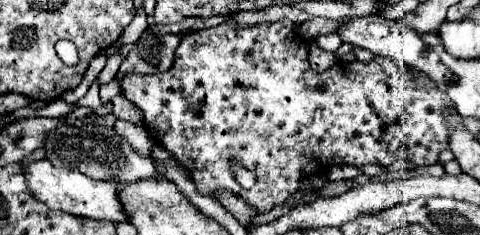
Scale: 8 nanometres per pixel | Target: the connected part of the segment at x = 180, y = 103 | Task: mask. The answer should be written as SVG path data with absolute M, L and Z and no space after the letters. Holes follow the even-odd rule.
M279 20L279 22L273 22L273 24L257 24L257 26L249 26L249 28L237 28L229 22L229 24L219 24L215 28L199 30L199 32L193 32L191 36L183 38L179 48L175 50L175 64L173 64L171 70L167 70L163 74L145 74L145 76L127 74L123 78L123 86L121 86L123 96L143 112L143 126L169 152L169 156L189 172L199 194L215 200L215 192L225 188L233 196L243 196L243 200L247 200L247 204L251 204L253 208L259 208L259 214L265 214L273 206L285 202L295 190L299 190L301 180L305 176L327 172L327 168L331 168L331 166L339 166L339 164L391 166L393 162L401 162L401 160L411 160L417 166L423 166L423 164L435 164L437 162L437 154L447 148L447 138L449 138L449 132L447 132L445 122L441 118L441 112L443 112L443 108L453 106L449 96L445 94L445 90L415 86L411 82L409 74L401 68L401 64L397 60L381 58L381 56L377 56L369 64L363 64L363 62L357 62L357 60L355 62L337 62L337 64L333 64L331 68L327 68L325 72L319 74L309 66L307 44L295 34L293 26L295 24L291 20ZM233 164L239 164L247 170L251 170L257 176L253 188L245 190L245 188L239 186L239 182L235 180L235 174L233 174Z

